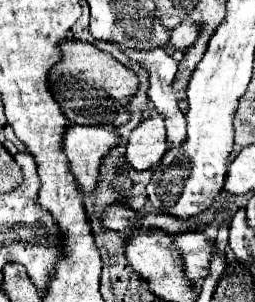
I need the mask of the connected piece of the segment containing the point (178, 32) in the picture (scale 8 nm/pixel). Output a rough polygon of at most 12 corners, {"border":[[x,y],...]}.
{"border":[[184,20],[172,30],[170,44],[180,50],[198,40],[198,24]]}

